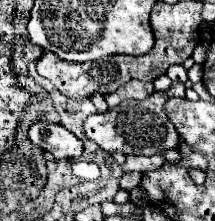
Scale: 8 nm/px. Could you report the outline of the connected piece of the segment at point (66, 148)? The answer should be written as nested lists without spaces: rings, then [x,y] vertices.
[[[36,122],[28,130],[28,138],[34,146],[42,148],[44,152],[50,152],[56,160],[78,158],[82,154],[82,140],[78,140],[62,124]]]

